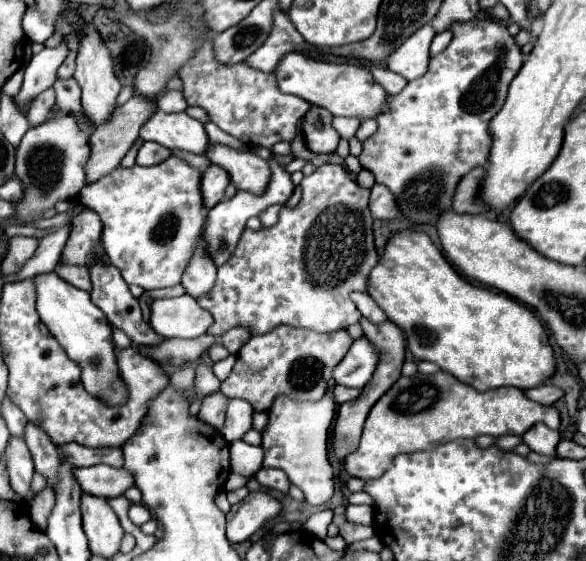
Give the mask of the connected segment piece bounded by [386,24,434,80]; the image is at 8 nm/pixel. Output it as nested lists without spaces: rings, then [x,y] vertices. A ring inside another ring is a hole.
[[[426,24],[420,32],[414,32],[392,56],[388,56],[388,70],[404,76],[406,80],[414,80],[424,76],[430,64],[430,42],[434,38],[432,26]]]

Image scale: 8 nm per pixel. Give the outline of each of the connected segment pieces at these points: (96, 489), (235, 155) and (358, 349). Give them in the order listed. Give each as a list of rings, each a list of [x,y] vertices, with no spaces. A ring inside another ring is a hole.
[[[102,464],[90,468],[78,468],[76,478],[80,482],[82,492],[104,498],[116,498],[134,486],[132,472],[128,472],[126,468],[112,468]]]
[[[210,146],[206,156],[212,160],[212,164],[228,172],[230,182],[236,186],[236,190],[250,192],[256,196],[266,192],[272,178],[272,170],[270,164],[252,154],[252,150],[240,152],[228,146]]]
[[[366,338],[354,340],[348,354],[334,368],[334,380],[336,384],[364,388],[372,372],[376,370],[376,362],[378,362],[378,354],[368,340]]]

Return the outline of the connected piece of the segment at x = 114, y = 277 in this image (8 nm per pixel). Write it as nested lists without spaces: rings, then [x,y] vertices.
[[[102,260],[90,268],[90,278],[92,278],[92,292],[90,292],[92,302],[106,314],[108,322],[114,328],[120,328],[122,332],[126,332],[134,346],[156,346],[156,344],[160,344],[160,336],[150,328],[150,324],[144,322],[142,312],[140,312],[140,304],[130,294],[128,284],[124,282],[124,278],[120,276],[116,266],[112,266],[108,260]]]

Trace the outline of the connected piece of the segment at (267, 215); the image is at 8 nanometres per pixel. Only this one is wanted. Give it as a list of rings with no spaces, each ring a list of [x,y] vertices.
[[[272,204],[272,206],[268,206],[258,218],[260,218],[260,222],[262,222],[262,226],[264,228],[270,228],[270,226],[274,226],[276,222],[278,222],[280,210],[282,210],[282,206],[280,204]]]

